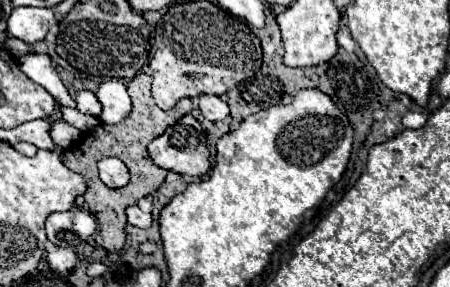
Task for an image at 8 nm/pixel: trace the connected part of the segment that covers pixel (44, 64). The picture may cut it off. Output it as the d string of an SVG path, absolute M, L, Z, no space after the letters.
M25 54L19 56L19 68L23 74L27 74L33 82L41 84L55 100L57 104L65 104L69 108L75 108L75 100L69 96L67 88L63 86L51 58L47 54Z

